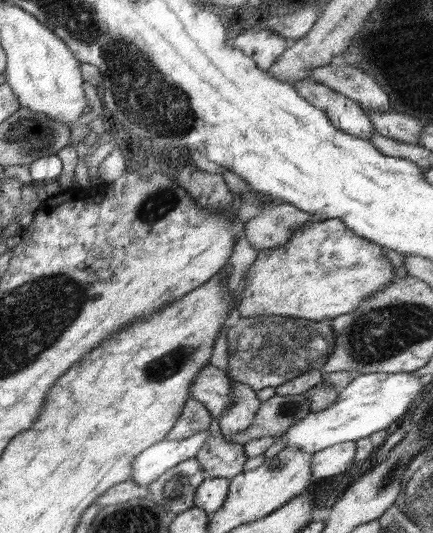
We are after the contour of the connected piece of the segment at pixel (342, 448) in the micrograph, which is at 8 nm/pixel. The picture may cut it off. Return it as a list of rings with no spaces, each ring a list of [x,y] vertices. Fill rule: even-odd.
[[[356,441],[340,443],[312,453],[312,482],[348,471],[355,462]]]

